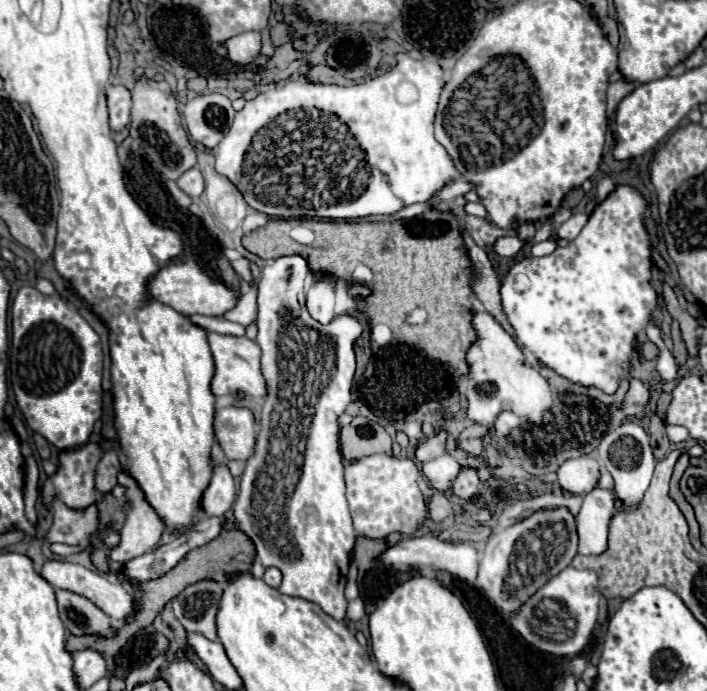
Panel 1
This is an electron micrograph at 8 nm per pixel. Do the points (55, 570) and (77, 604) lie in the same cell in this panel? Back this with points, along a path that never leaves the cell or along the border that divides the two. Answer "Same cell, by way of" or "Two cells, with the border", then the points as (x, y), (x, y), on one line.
Two cells, with the border (56, 590), (64, 589), (83, 595), (83, 597), (95, 603), (99, 609), (102, 609), (109, 615), (114, 622), (119, 624)

